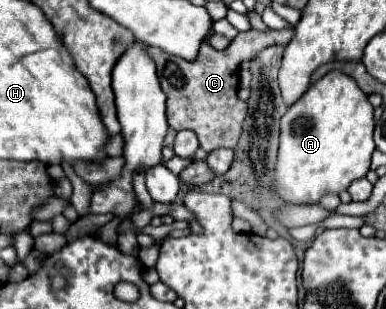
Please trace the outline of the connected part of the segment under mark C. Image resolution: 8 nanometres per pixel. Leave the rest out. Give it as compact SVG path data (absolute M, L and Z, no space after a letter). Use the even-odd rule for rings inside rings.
M250 30L250 32L238 34L238 36L230 42L230 46L228 46L226 50L216 50L216 48L212 48L208 42L204 42L202 48L200 48L198 58L192 60L192 62L186 62L186 60L182 60L182 58L178 58L178 56L170 56L170 54L166 54L166 52L160 50L160 48L148 48L148 52L150 52L150 56L154 58L156 68L158 68L160 86L162 86L164 94L168 96L168 100L166 100L168 126L174 128L174 130L186 130L186 128L188 128L188 130L196 132L198 142L200 142L200 148L206 150L206 152L210 152L208 158L206 158L208 164L206 164L204 160L192 160L190 168L186 168L186 170L180 172L180 180L184 180L184 182L190 184L190 186L200 186L200 184L210 182L216 174L220 176L220 174L224 174L224 172L230 168L232 158L234 158L234 152L228 150L228 148L234 148L234 146L238 144L238 138L240 138L242 126L244 126L244 118L248 116L248 104L238 98L238 70L240 70L240 64L246 62L246 60L254 60L254 58L256 58L264 48L268 48L268 46L274 46L274 44L286 46L286 44L292 40L292 36L294 36L292 30L274 30L274 32Z

